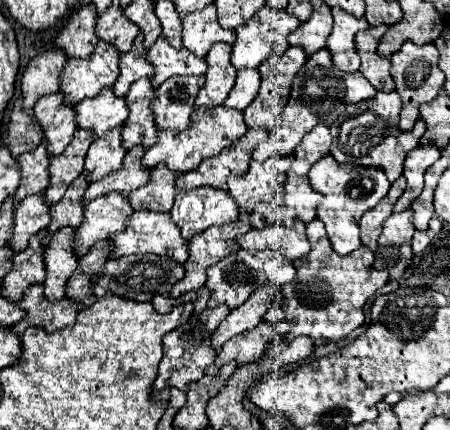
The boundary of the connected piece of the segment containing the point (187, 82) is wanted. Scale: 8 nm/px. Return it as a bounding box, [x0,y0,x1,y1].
[151,76,203,132]

